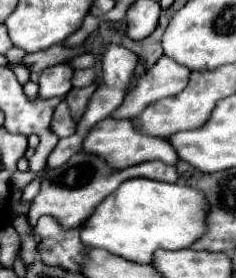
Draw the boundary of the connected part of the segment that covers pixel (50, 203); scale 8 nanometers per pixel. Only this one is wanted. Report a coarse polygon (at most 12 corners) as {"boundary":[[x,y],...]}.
{"boundary":[[75,153],[43,179],[29,221],[53,215],[77,227],[131,177],[177,183],[173,165],[113,171]]}

